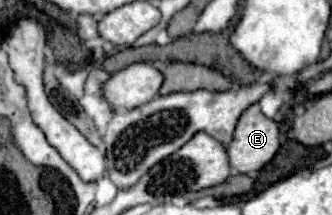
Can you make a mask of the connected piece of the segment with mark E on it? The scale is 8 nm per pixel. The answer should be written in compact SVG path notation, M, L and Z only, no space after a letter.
M258 103L250 105L238 119L234 139L228 145L230 165L238 173L260 171L280 148L279 124L260 113Z

